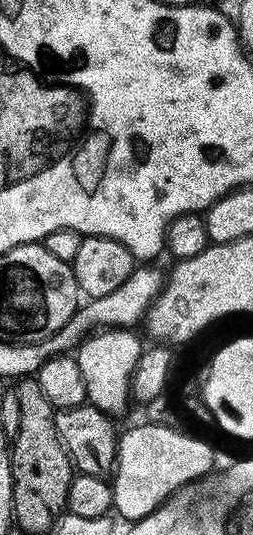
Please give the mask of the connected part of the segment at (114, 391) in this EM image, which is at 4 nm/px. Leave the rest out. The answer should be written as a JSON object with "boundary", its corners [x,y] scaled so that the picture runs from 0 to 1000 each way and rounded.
{"boundary":[[[514,611],[372,619],[300,654],[316,701],[332,701],[344,751],[439,776],[490,770],[498,755],[522,750],[518,705],[569,654],[569,641],[530,621]]]}

